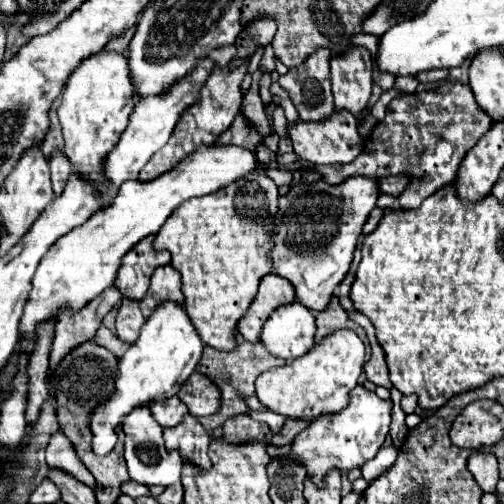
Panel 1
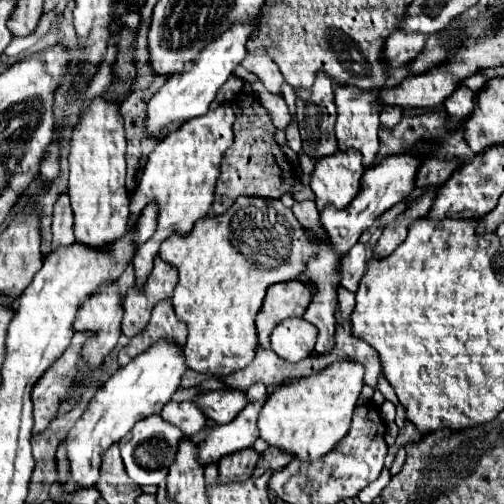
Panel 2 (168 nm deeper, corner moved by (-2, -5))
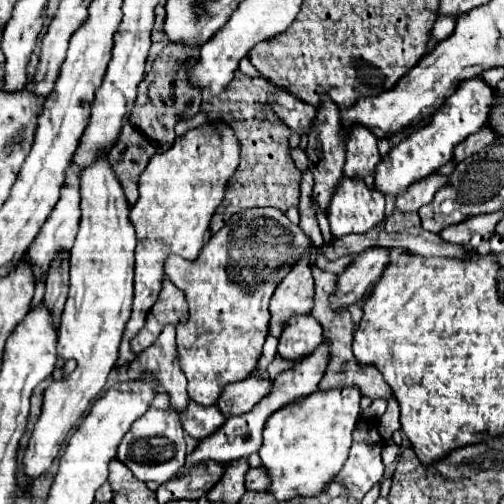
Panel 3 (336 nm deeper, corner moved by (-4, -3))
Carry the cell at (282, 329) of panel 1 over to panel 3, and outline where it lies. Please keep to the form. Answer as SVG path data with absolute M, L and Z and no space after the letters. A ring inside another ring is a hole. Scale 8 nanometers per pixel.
M311 315L289 319L279 337L279 355L289 361L309 357L323 343L323 329Z

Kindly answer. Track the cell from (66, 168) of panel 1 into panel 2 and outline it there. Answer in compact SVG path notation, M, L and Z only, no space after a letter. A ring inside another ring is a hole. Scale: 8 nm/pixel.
M59 193L57 201L55 201L51 229L53 229L53 249L75 241L75 237L73 237L73 211L71 211L67 193Z

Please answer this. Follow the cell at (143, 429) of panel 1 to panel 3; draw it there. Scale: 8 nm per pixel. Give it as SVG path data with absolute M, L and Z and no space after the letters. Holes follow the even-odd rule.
M149 409L141 419L133 423L133 427L125 433L125 439L119 445L117 459L125 463L139 481L157 481L165 483L177 475L177 471L185 465L185 439L181 419L173 411Z

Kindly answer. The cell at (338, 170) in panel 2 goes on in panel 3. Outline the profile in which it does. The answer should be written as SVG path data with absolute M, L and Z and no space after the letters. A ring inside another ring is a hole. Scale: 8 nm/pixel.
M343 177L337 187L331 207L329 223L333 237L343 237L351 233L367 233L385 217L385 205L381 203L381 193L365 187L361 179Z

